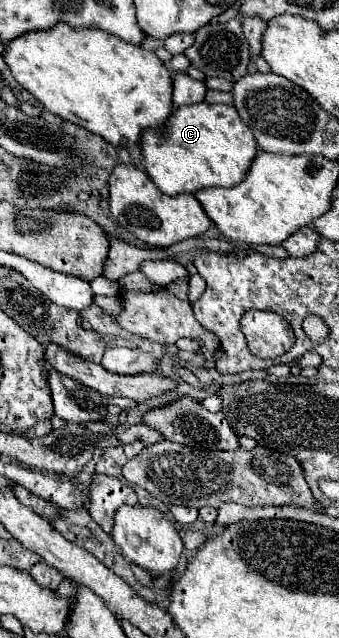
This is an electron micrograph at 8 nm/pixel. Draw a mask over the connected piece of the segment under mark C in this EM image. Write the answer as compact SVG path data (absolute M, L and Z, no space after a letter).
M201 102L177 108L161 134L147 130L141 140L141 150L145 170L157 188L163 194L177 196L211 186L229 188L239 184L247 176L259 146L233 106Z

